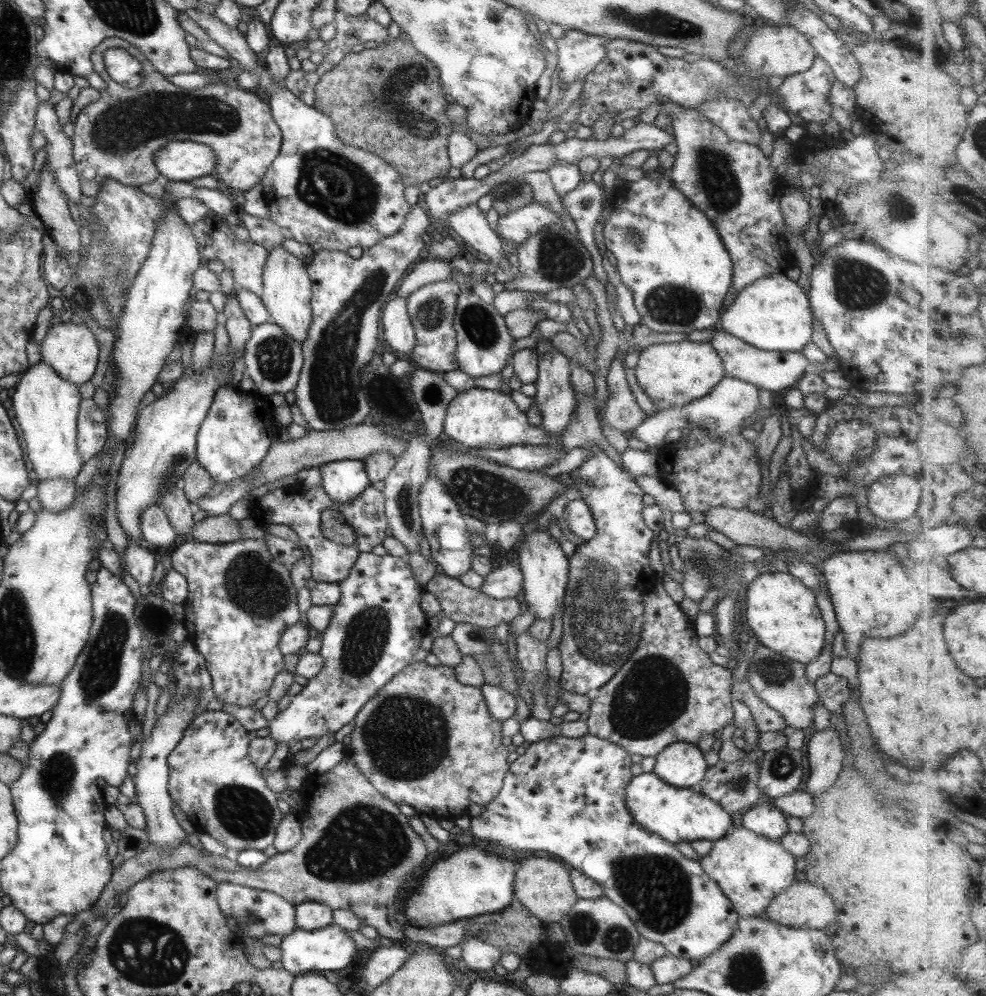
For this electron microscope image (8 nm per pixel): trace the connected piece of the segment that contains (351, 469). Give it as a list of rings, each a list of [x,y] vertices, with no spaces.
[[[360,460],[325,462],[317,466],[317,471],[321,473],[321,488],[325,494],[339,504],[345,504],[351,498],[359,496],[363,488],[370,484]]]

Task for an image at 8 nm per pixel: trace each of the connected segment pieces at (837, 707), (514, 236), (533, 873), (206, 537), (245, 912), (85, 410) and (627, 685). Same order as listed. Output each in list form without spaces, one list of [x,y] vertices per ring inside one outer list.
[[[830,672],[814,681],[817,698],[829,713],[842,716],[843,703],[849,699],[851,690],[848,683],[845,677]]]
[[[533,201],[499,216],[496,236],[502,243],[513,243],[517,251],[530,235],[537,233],[547,223],[559,222],[561,222],[559,214]]]
[[[529,858],[521,868],[515,868],[513,896],[527,912],[545,924],[559,922],[567,911],[577,902],[577,896],[569,880],[568,870],[553,860]]]
[[[223,514],[206,516],[191,527],[191,538],[197,542],[221,543],[235,542],[241,538],[237,520]]]
[[[217,882],[215,890],[217,907],[224,916],[231,916],[237,926],[242,930],[242,935],[260,940],[268,934],[277,934],[283,940],[285,935],[289,935],[295,926],[294,906],[283,900],[281,896],[267,890],[249,888],[249,886],[239,886],[231,882]]]
[[[90,397],[81,399],[76,416],[77,453],[81,457],[81,465],[97,455],[106,440],[105,422],[101,410]]]
[[[656,582],[652,591],[641,597],[642,624],[640,640],[630,658],[621,669],[597,690],[597,696],[591,701],[589,711],[583,716],[588,735],[597,736],[620,746],[629,754],[655,756],[661,749],[673,742],[693,743],[697,746],[700,737],[717,734],[721,728],[732,723],[731,709],[731,672],[727,668],[715,665],[698,648],[698,636],[693,625],[678,604],[664,592],[661,582]]]

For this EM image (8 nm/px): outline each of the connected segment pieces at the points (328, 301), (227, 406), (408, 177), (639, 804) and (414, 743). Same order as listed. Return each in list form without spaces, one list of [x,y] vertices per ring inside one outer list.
[[[416,204],[409,207],[409,214],[405,215],[405,221],[399,228],[399,231],[396,234],[393,234],[391,237],[382,240],[379,245],[371,246],[370,248],[363,249],[362,254],[358,258],[349,257],[346,252],[338,252],[333,250],[321,250],[316,254],[313,254],[313,259],[309,264],[306,265],[307,274],[309,276],[309,282],[311,282],[311,298],[310,298],[310,307],[311,307],[311,324],[307,328],[307,338],[300,343],[300,349],[302,352],[302,365],[300,373],[298,374],[298,382],[296,383],[294,393],[294,403],[301,413],[301,416],[306,420],[307,426],[310,429],[316,431],[325,431],[325,430],[341,430],[347,428],[347,426],[355,426],[355,424],[361,424],[362,421],[366,421],[368,417],[369,407],[361,389],[359,382],[359,368],[371,361],[372,354],[377,346],[377,324],[379,324],[379,313],[382,308],[385,306],[386,302],[389,301],[395,290],[397,289],[398,284],[402,278],[409,272],[410,268],[413,268],[413,265],[420,260],[421,253],[425,248],[427,242],[427,231],[426,228],[429,226],[432,221],[430,216],[426,212],[418,207]]]
[[[219,387],[213,395],[209,410],[205,415],[196,436],[196,461],[209,473],[215,483],[227,483],[252,472],[265,457],[271,443],[278,439],[278,428],[272,415],[272,405],[255,391],[243,391],[238,387]]]
[[[399,32],[399,36],[394,40],[381,43],[374,48],[363,49],[357,53],[351,52],[346,54],[333,69],[321,75],[321,78],[319,78],[314,88],[314,102],[312,108],[330,118],[332,126],[334,127],[334,133],[341,143],[344,143],[347,147],[353,146],[376,155],[398,173],[400,182],[403,183],[404,186],[419,187],[423,182],[434,183],[435,181],[446,178],[450,169],[450,161],[447,155],[447,136],[452,133],[452,123],[445,115],[445,106],[447,102],[445,98],[443,98],[443,95],[444,91],[439,80],[439,70],[437,70],[421,52],[417,52],[417,50],[413,48],[413,44],[409,42],[409,36],[407,36],[407,34]]]
[[[642,772],[632,776],[625,787],[625,806],[635,822],[669,843],[693,840],[716,841],[731,828],[731,817],[716,802],[691,789],[669,786],[656,774]]]
[[[412,661],[408,666],[405,666],[401,672],[393,675],[393,678],[384,684],[375,692],[375,696],[370,698],[361,708],[360,712],[352,721],[353,731],[350,733],[350,742],[346,747],[347,755],[353,761],[357,770],[363,777],[373,785],[375,790],[388,798],[393,804],[407,804],[411,806],[417,814],[426,814],[430,818],[436,820],[453,819],[458,816],[468,815],[467,808],[469,804],[478,804],[485,806],[493,798],[497,797],[499,789],[502,787],[503,777],[509,768],[509,763],[506,762],[507,749],[501,744],[501,721],[493,721],[487,713],[487,704],[483,696],[481,696],[480,688],[474,686],[465,686],[454,675],[454,668],[447,666],[428,666],[424,662]]]

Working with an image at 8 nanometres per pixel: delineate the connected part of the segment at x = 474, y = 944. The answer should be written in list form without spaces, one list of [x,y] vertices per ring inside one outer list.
[[[471,937],[460,943],[461,958],[471,970],[472,975],[482,975],[485,970],[493,969],[499,963],[501,949],[487,942]]]

